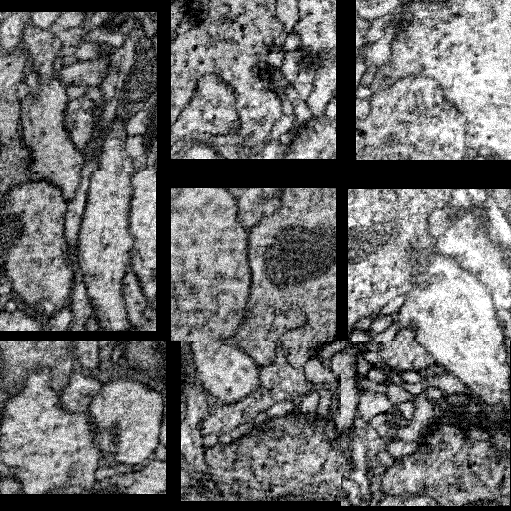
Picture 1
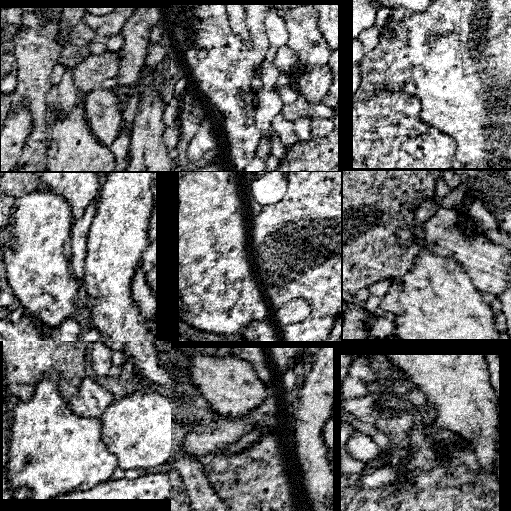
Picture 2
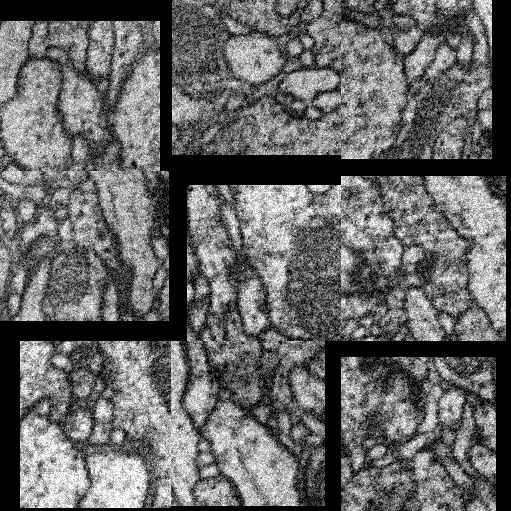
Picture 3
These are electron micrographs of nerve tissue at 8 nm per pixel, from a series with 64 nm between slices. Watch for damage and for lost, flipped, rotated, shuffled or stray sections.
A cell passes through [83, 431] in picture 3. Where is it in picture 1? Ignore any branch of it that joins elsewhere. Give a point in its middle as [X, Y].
[81, 389]

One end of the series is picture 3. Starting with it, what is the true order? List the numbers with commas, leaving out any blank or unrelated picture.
3, 2, 1

